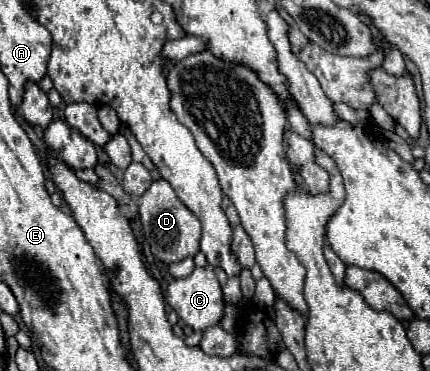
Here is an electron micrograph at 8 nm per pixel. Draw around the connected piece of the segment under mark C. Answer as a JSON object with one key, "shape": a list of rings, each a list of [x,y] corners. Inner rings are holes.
{"shape":[[[195,268],[191,276],[173,280],[167,286],[167,302],[193,330],[217,326],[223,318],[223,292],[213,268]]]}

